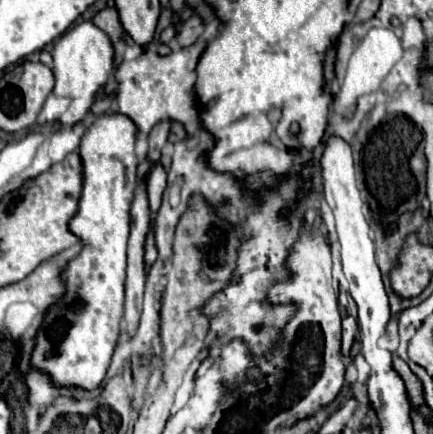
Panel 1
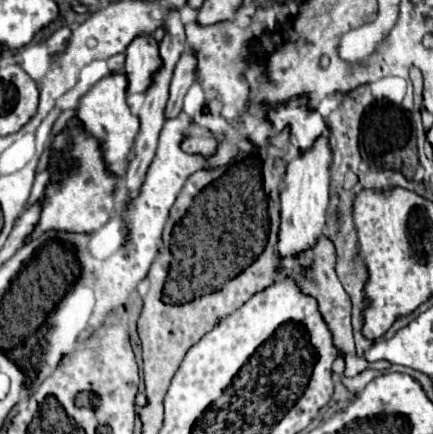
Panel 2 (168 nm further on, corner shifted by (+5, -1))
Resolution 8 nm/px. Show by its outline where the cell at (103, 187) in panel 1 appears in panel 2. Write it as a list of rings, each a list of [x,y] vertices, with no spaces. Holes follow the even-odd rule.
[[[113,72],[113,74],[107,74],[105,78],[101,78],[97,84],[93,84],[81,96],[79,106],[77,106],[77,118],[85,124],[87,132],[91,132],[93,136],[97,136],[103,142],[105,164],[117,176],[125,174],[125,168],[129,162],[127,158],[133,148],[135,136],[139,132],[139,118],[127,106],[125,92],[127,92],[127,76],[123,72]]]

